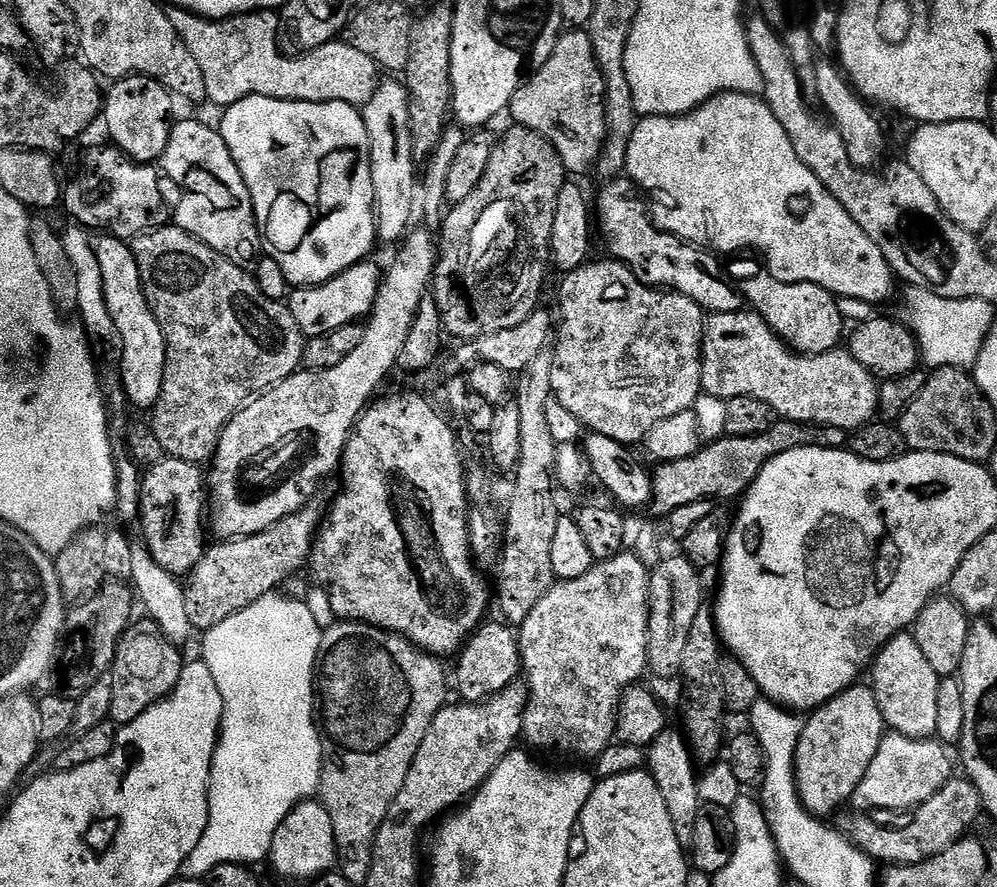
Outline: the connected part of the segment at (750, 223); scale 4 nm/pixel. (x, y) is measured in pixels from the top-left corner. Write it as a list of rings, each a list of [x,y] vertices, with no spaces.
[[[726,92],[713,96],[711,100],[707,100],[706,103],[692,112],[687,112],[684,116],[645,116],[637,119],[636,129],[632,131],[632,137],[628,140],[624,166],[627,179],[631,180],[641,193],[647,194],[650,200],[650,195],[652,195],[654,219],[656,227],[661,232],[668,232],[679,240],[695,244],[705,250],[711,250],[716,254],[736,252],[739,248],[753,248],[754,251],[764,255],[764,260],[768,263],[767,275],[778,278],[778,282],[822,286],[837,298],[854,298],[861,300],[863,304],[873,306],[879,306],[883,300],[888,300],[892,296],[894,269],[889,257],[874,242],[874,238],[870,238],[870,234],[866,234],[866,230],[862,230],[862,226],[858,226],[858,222],[854,222],[854,218],[850,218],[850,214],[846,214],[842,202],[838,202],[838,198],[834,198],[834,194],[830,194],[830,190],[826,190],[826,186],[822,182],[818,182],[814,170],[810,170],[810,166],[806,166],[802,162],[802,158],[798,158],[798,153],[794,151],[794,142],[790,142],[786,130],[782,130],[782,124],[778,122],[778,118],[774,118],[770,106],[760,96]]]

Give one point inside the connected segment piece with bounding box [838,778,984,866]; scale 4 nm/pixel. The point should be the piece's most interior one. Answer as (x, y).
(943, 820)

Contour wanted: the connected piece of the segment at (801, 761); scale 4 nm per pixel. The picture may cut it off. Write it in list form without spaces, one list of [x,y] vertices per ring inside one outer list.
[[[860,687],[848,688],[815,709],[803,721],[800,730],[796,751],[796,789],[804,809],[817,818],[835,817],[851,801],[854,790],[858,790],[858,782],[862,782],[862,774],[870,770],[870,762],[874,762],[874,754],[878,754],[878,746],[886,734],[876,695],[871,687]]]

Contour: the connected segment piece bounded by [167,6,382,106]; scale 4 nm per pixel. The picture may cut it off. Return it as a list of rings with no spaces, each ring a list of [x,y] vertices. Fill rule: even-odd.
[[[175,6],[169,7],[167,14],[170,22],[174,22],[174,26],[178,30],[178,38],[182,38],[186,50],[190,50],[190,54],[194,54],[194,62],[198,62],[198,70],[202,70],[202,78],[206,82],[205,97],[209,101],[212,99],[214,103],[221,104],[221,106],[237,104],[251,96],[265,96],[275,100],[293,100],[311,104],[346,102],[363,106],[374,98],[377,88],[382,83],[377,64],[346,42],[333,42],[316,48],[307,54],[297,55],[297,60],[283,56],[280,53],[280,44],[276,41],[276,31],[278,33],[281,31],[282,20],[272,10],[253,12],[239,22],[206,20]]]

